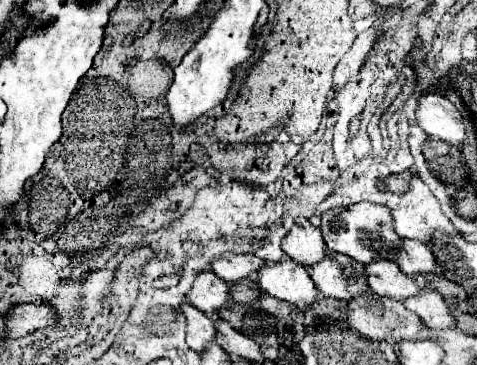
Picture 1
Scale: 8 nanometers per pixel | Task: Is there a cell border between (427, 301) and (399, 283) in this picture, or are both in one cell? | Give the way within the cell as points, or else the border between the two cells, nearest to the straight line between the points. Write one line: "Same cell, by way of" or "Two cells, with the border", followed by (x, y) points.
Two cells, with the border (403, 302), (406, 302), (406, 300), (410, 300), (411, 297), (419, 296), (419, 293), (422, 293), (422, 289)

